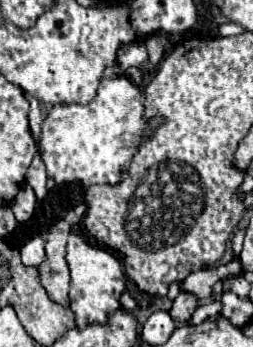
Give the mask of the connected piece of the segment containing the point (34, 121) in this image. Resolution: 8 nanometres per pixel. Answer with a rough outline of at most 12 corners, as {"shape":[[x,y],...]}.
{"shape":[[24,97],[30,103],[30,129],[38,137],[42,125],[42,111],[36,97]]}

